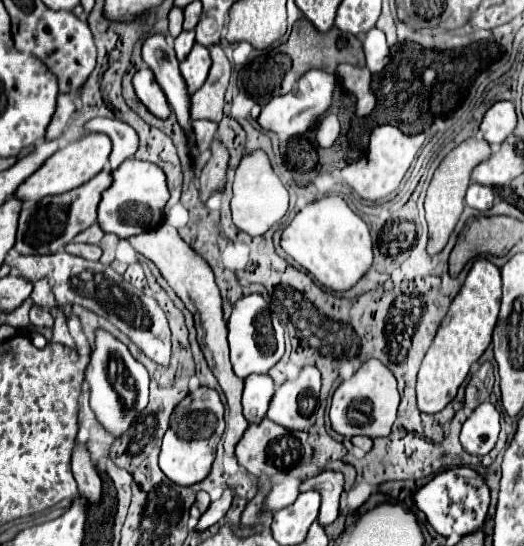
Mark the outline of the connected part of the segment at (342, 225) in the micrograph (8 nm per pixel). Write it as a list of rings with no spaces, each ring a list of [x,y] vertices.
[[[324,196],[302,208],[284,228],[282,248],[322,286],[338,292],[352,288],[372,264],[370,230],[340,196]]]

